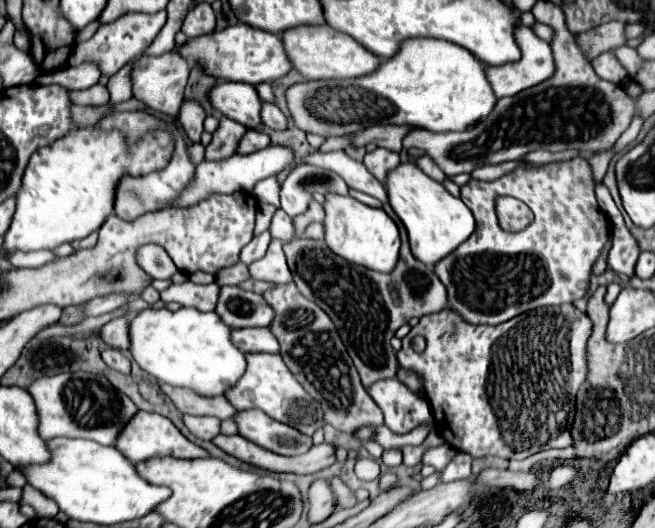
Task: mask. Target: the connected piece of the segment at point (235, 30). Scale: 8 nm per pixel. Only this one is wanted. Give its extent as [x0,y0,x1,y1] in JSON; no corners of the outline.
[178,24,294,86]

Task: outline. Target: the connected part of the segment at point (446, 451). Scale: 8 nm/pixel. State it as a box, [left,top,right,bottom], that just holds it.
[422,446,456,470]

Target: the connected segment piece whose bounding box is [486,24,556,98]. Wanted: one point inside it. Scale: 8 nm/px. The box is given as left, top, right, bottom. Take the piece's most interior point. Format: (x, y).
(537, 64)

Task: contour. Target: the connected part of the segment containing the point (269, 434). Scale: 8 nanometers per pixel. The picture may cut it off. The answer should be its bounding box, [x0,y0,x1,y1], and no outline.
[236,408,312,456]

